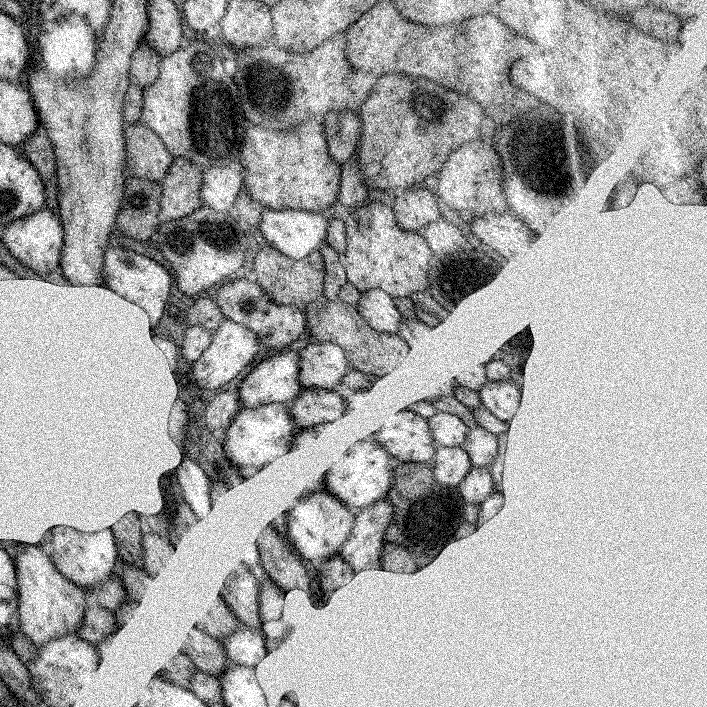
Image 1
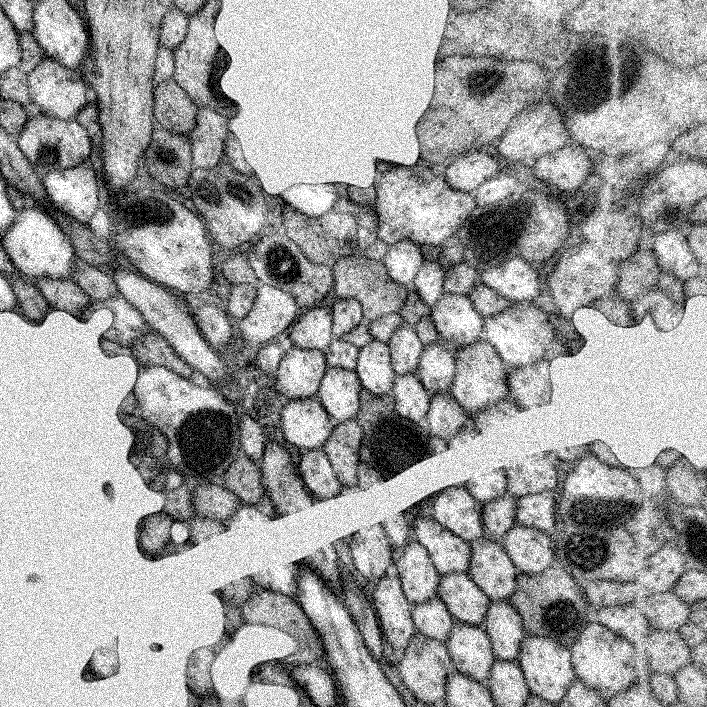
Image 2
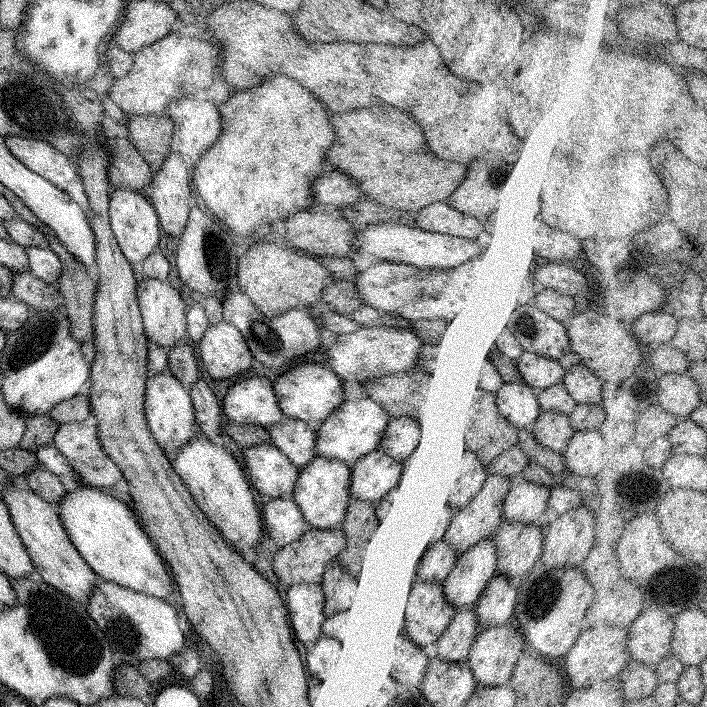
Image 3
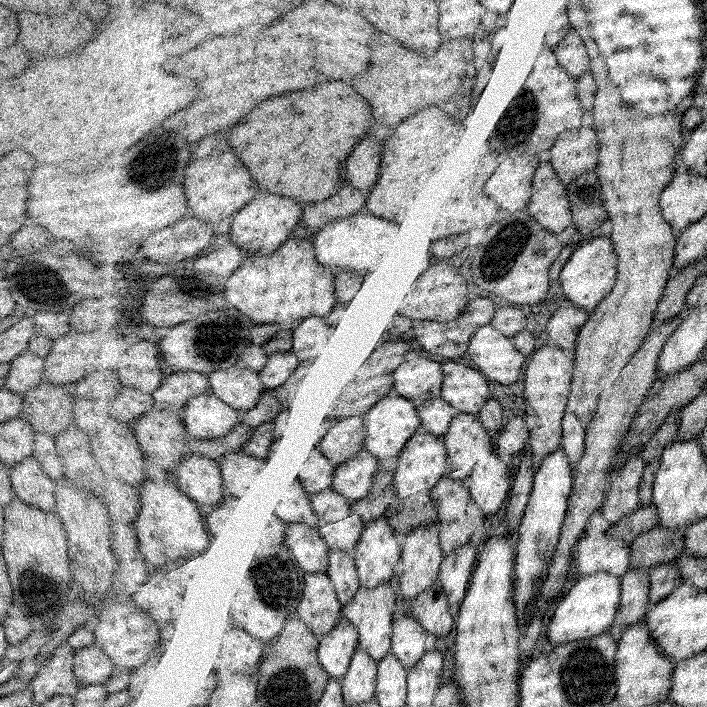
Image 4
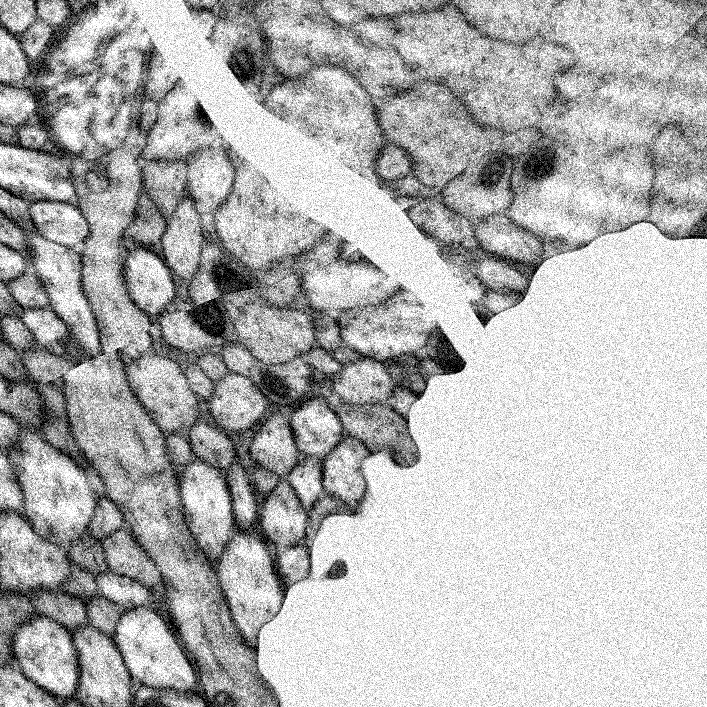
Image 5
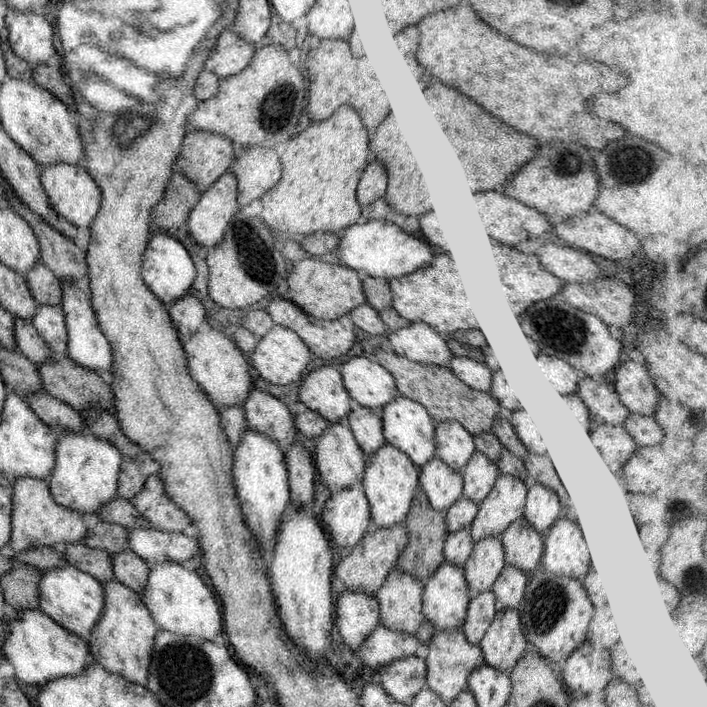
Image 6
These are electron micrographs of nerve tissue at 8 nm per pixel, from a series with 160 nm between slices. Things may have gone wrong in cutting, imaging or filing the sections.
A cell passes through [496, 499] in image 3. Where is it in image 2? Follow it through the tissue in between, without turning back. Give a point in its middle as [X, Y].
[478, 376]

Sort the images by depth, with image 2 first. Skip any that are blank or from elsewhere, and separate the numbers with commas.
2, 1, 4, 6, 5, 3

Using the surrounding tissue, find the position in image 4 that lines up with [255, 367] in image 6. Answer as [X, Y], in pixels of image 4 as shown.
[516, 368]

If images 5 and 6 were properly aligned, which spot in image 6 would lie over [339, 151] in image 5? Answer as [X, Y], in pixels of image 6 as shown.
[330, 188]

